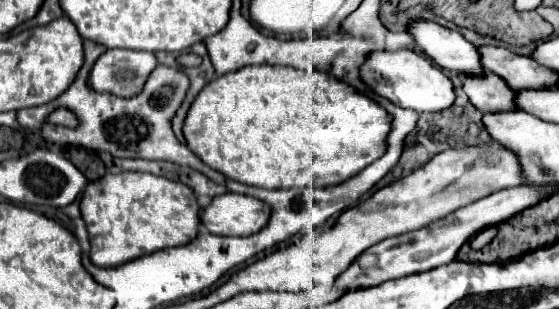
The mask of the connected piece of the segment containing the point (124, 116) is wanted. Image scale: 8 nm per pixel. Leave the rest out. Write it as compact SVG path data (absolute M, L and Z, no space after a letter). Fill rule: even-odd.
M84 41L84 65L80 67L80 73L72 81L72 85L60 93L60 97L52 99L50 103L38 105L38 107L28 107L16 111L16 119L24 129L40 129L40 135L48 143L62 143L62 145L80 145L90 151L106 151L112 157L124 157L124 159L162 159L162 161L172 161L178 165L184 165L184 157L180 153L190 153L186 145L182 145L172 129L170 129L170 119L174 117L176 109L180 107L186 91L188 91L188 77L182 69L174 67L164 67L158 65L144 91L132 99L122 99L116 95L108 93L98 93L88 85L88 73L94 65L94 61L104 53L100 45L94 41ZM58 107L68 107L78 115L80 127L78 129L54 129L44 123L46 115L52 113Z

